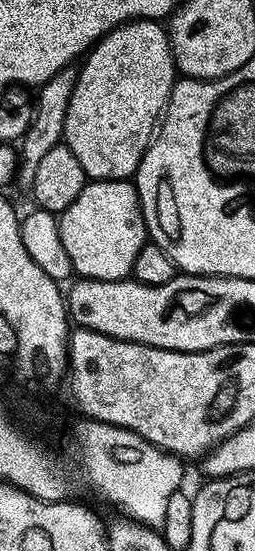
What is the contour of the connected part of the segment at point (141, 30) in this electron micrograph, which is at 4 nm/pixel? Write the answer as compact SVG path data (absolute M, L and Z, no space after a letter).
M138 18L128 21L102 36L84 60L85 65L80 65L77 84L69 99L63 143L73 151L75 158L79 158L79 166L83 166L90 181L129 180L141 165L141 159L154 139L155 129L179 76L177 65L173 62L168 31L156 20Z

